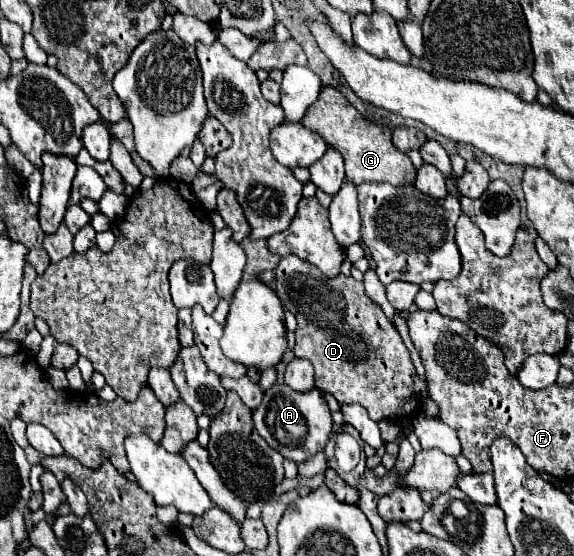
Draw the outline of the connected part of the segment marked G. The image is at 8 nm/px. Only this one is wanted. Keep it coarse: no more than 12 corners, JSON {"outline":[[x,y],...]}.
{"outline":[[324,86],[302,124],[342,154],[346,178],[414,184],[390,128]]}

